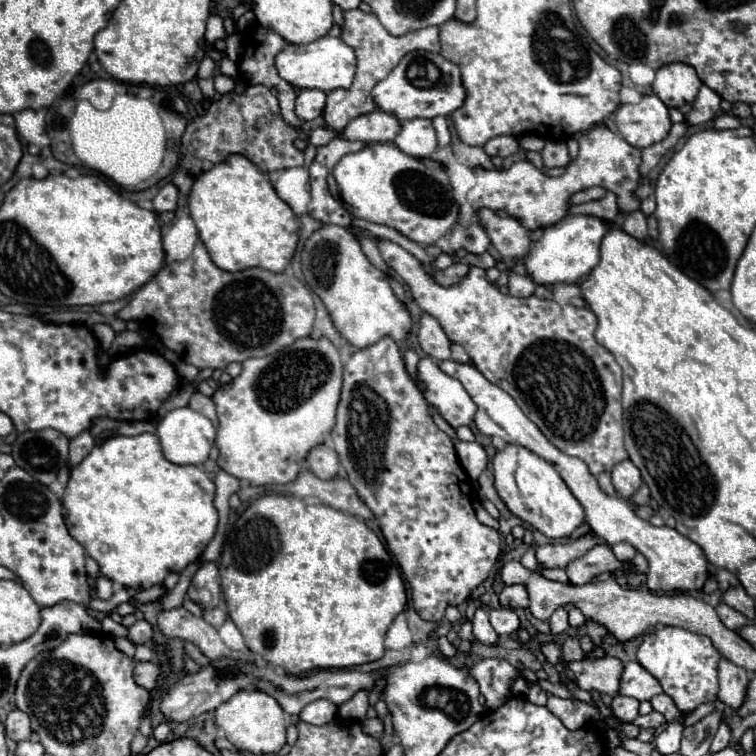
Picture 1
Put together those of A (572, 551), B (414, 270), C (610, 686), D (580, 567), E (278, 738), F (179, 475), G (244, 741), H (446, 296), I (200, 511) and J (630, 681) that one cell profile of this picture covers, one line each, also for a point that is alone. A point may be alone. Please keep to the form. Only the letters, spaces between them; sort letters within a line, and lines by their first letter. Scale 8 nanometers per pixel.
A
B H
C
D
E G
F I
J

